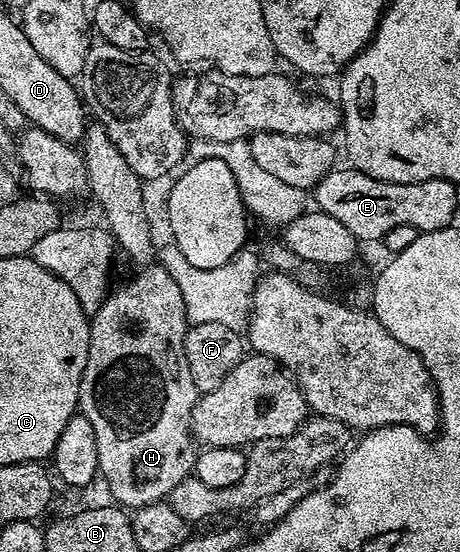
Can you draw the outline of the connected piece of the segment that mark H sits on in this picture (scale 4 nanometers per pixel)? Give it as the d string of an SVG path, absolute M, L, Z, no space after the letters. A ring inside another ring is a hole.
M160 264L145 266L130 282L125 282L105 299L89 324L87 368L79 384L79 413L95 428L95 448L99 448L100 477L105 477L109 494L122 508L138 508L164 502L180 482L194 473L198 447L191 433L193 409L199 392L187 368L185 334L191 325L185 317L183 292Z

